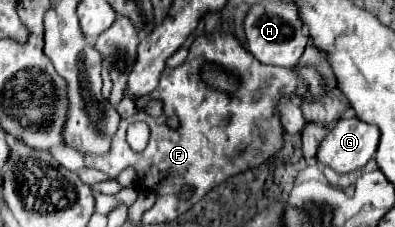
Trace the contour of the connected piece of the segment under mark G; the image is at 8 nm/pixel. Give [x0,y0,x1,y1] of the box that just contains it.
[316,118,378,174]

